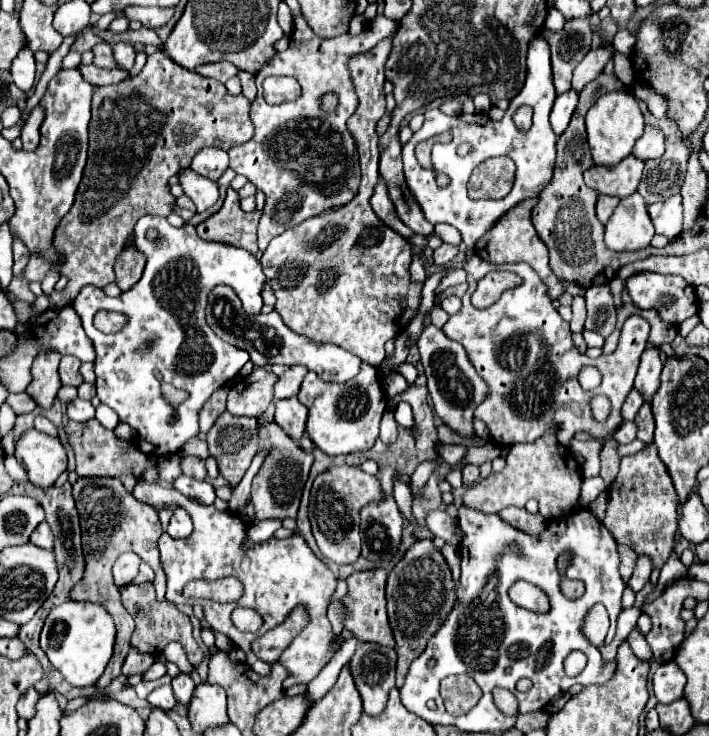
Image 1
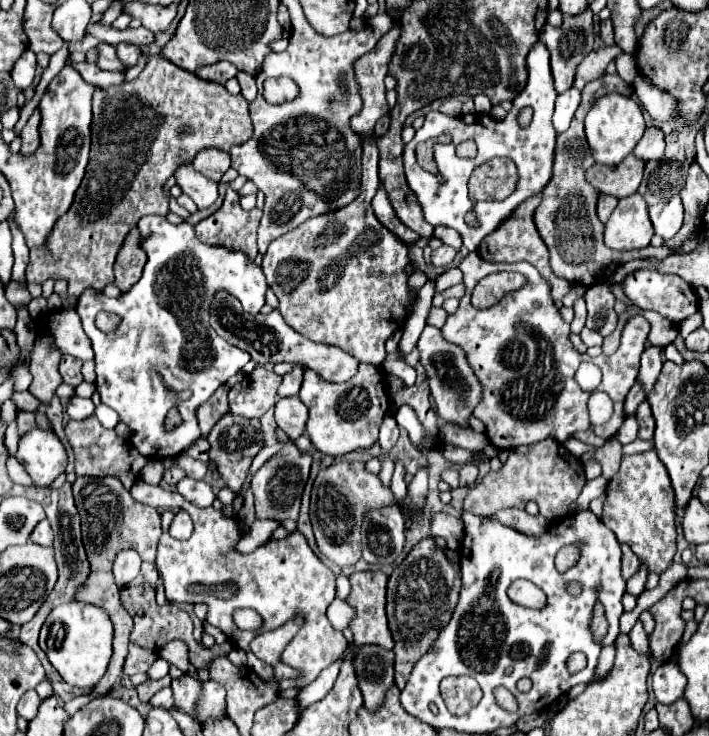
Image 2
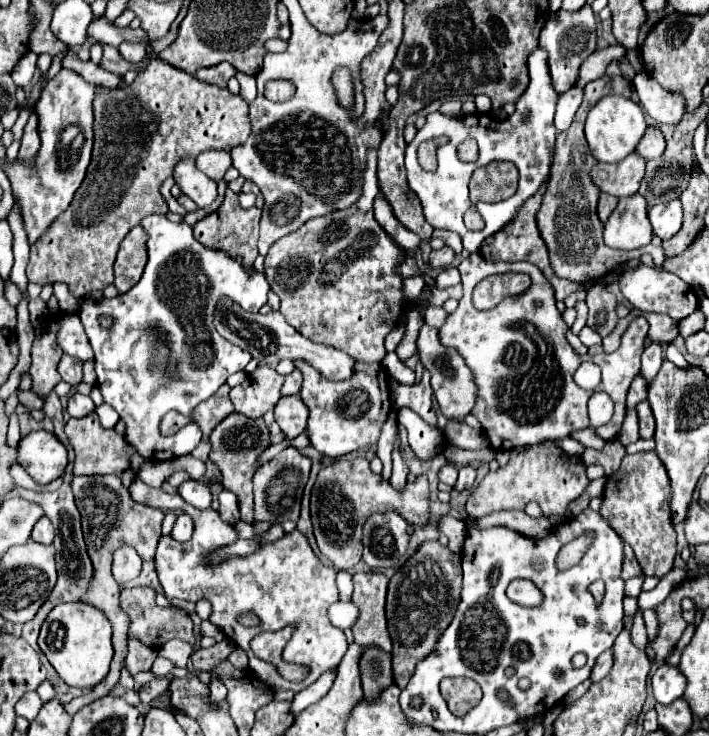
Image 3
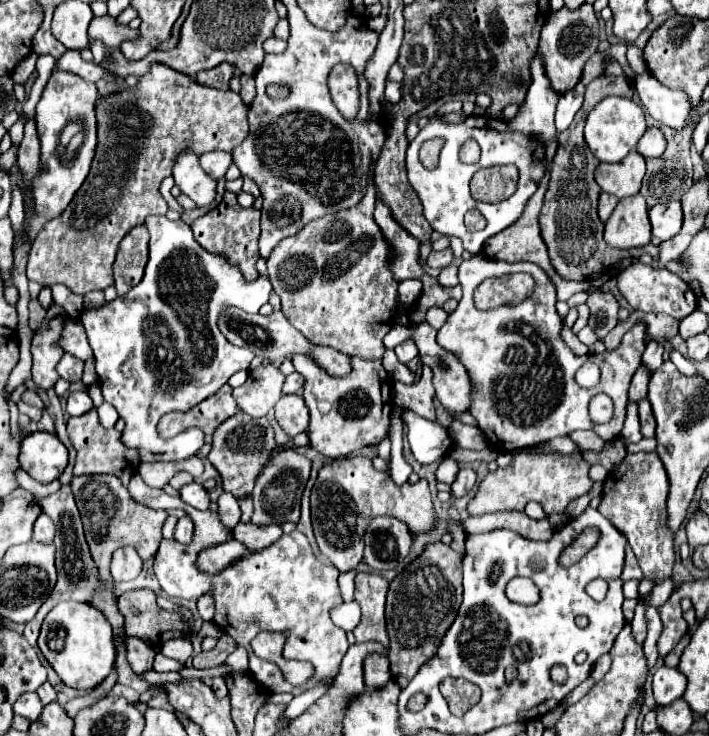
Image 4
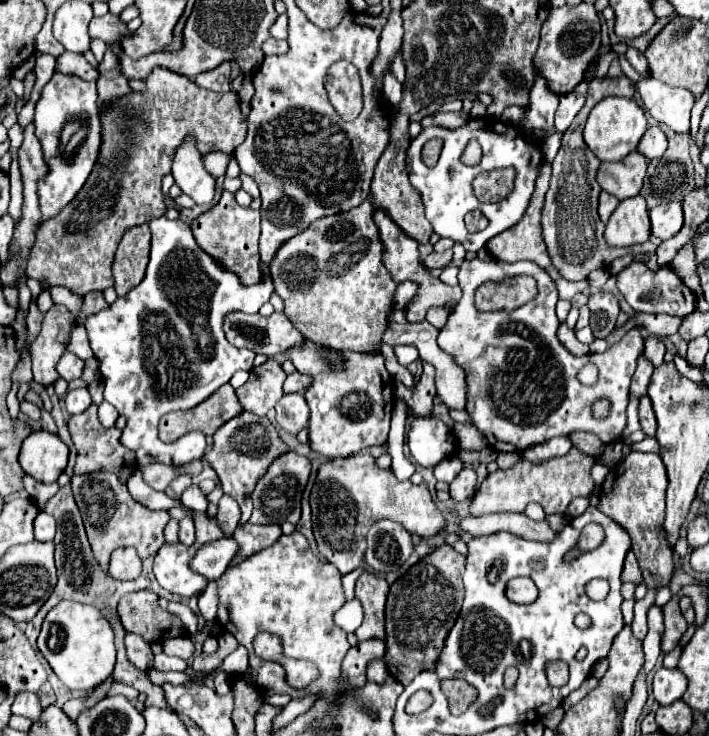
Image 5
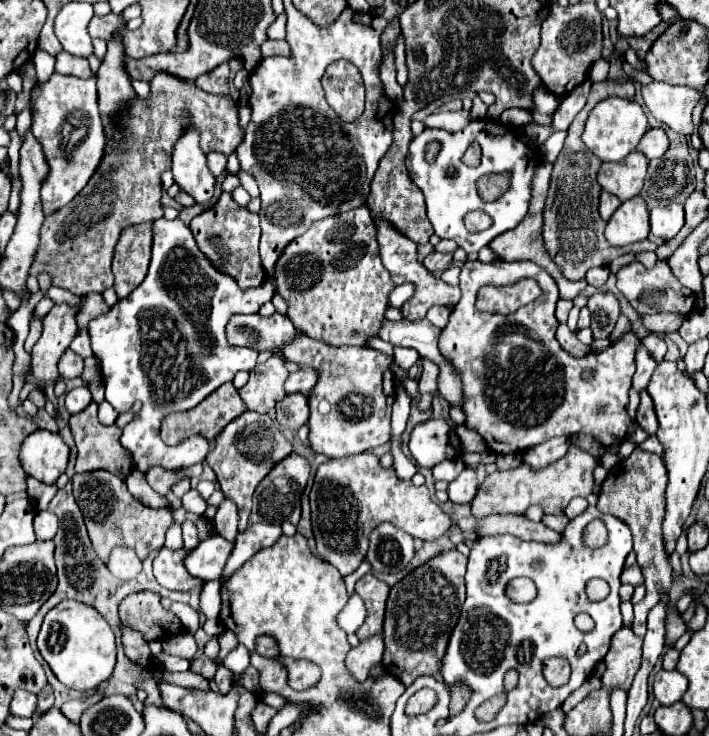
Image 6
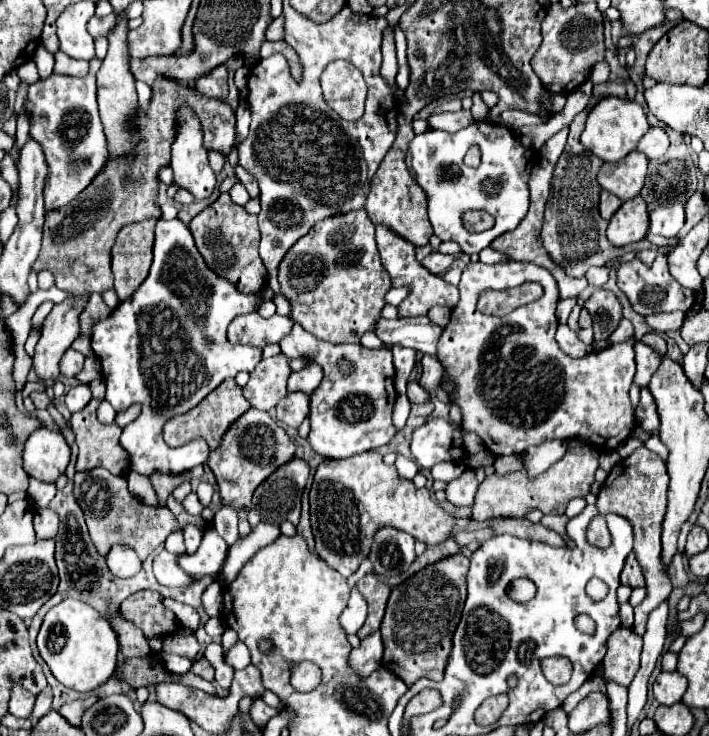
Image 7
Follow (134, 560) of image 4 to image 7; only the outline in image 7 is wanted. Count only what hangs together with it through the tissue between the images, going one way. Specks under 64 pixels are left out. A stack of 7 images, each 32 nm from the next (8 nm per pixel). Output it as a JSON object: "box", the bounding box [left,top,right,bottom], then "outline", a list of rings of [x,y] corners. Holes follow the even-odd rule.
{"box":[106,546,142,578],"outline":[[[112,546],[110,554],[106,554],[108,568],[118,578],[130,578],[140,572],[142,560],[130,546]]]}

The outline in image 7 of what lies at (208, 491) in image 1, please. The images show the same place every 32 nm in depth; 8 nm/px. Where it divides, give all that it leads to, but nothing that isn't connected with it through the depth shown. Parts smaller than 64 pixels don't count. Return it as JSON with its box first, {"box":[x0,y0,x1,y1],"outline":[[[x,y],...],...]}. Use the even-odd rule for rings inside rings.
{"box":[182,492,204,516],"outline":[[[192,492],[192,494],[188,494],[186,496],[186,500],[182,502],[184,504],[184,510],[188,512],[188,514],[192,514],[192,516],[200,516],[200,512],[204,510],[202,508],[202,504],[200,504],[200,500],[198,500],[198,496]]]}

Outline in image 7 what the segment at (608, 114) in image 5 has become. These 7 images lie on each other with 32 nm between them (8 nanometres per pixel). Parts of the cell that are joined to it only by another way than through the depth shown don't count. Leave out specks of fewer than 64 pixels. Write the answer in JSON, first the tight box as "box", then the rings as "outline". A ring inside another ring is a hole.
{"box":[580,96,650,162],"outline":[[[606,96],[590,110],[580,142],[586,146],[586,150],[590,150],[602,162],[620,162],[624,156],[628,156],[632,150],[636,150],[640,138],[648,130],[650,130],[650,124],[648,124],[644,108],[640,104],[636,104],[632,100],[622,100],[616,96]]]}

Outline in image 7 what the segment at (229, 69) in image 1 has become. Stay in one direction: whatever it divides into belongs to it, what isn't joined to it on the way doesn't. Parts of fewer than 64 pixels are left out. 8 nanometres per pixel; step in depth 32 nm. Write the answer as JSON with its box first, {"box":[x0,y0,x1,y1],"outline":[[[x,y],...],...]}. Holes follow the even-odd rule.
{"box":[196,66,228,100],"outline":[[[218,66],[210,72],[206,72],[204,76],[198,78],[196,82],[196,90],[200,94],[204,94],[206,98],[218,98],[218,100],[226,100],[228,96],[228,72],[224,66]]]}

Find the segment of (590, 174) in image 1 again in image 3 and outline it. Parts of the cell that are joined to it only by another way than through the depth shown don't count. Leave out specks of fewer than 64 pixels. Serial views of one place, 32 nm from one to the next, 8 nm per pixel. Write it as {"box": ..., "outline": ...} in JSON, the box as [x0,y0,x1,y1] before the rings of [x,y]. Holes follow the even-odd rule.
{"box":[592,152,644,198],"outline":[[[636,152],[628,154],[618,164],[596,164],[592,168],[594,184],[616,198],[626,198],[638,192],[644,176],[644,158]]]}

